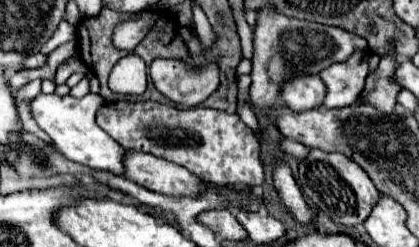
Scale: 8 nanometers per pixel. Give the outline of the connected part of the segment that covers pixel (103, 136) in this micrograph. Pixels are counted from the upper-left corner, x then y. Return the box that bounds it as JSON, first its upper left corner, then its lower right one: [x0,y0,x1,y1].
[31,93,125,175]

